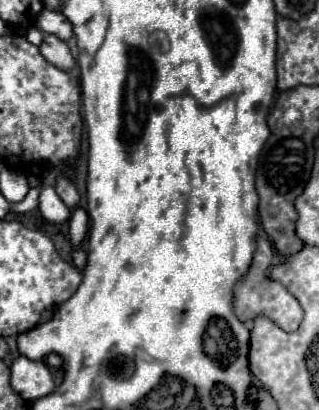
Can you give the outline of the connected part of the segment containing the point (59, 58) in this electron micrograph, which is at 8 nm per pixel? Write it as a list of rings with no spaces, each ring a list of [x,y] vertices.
[[[50,33],[44,35],[44,41],[40,45],[40,53],[44,55],[44,59],[52,65],[56,65],[62,71],[72,71],[76,67],[76,59],[72,57],[68,45],[64,41],[60,41],[58,37],[52,37]]]

